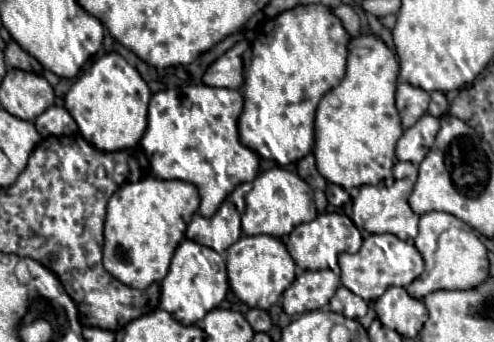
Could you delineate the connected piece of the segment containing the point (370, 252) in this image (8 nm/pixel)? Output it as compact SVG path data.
M370 234L362 242L362 248L356 254L340 254L340 280L342 286L352 290L364 300L376 300L390 286L408 286L424 272L424 260L414 244L396 238L394 234Z

